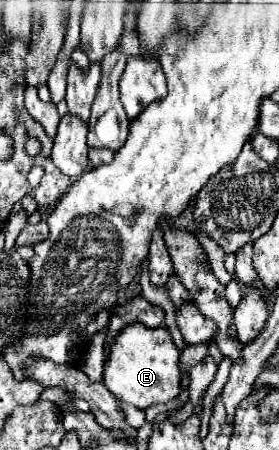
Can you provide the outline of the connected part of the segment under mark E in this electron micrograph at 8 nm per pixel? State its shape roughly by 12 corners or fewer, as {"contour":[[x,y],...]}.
{"contour":[[129,324],[111,344],[103,384],[149,408],[181,392],[165,326]]}

